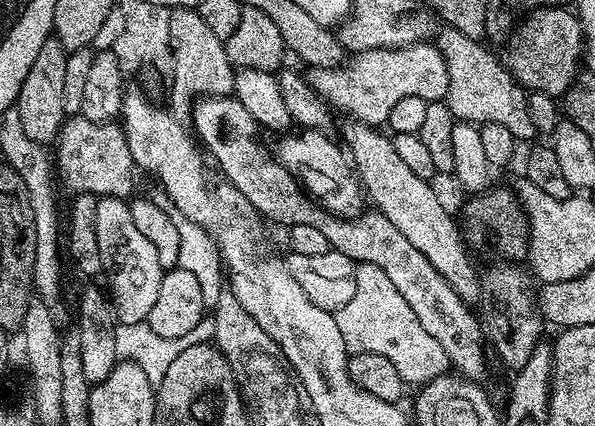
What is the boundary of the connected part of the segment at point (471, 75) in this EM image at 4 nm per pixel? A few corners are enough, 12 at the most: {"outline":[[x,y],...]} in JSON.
{"outline":[[446,26],[453,119],[537,137],[529,91],[483,41]]}

